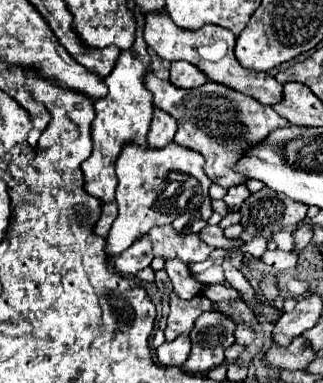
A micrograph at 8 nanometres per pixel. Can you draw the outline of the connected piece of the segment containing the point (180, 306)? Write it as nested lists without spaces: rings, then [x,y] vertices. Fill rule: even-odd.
[[[175,292],[170,295],[170,316],[168,316],[168,326],[164,330],[166,340],[174,340],[180,334],[188,334],[194,326],[194,320],[206,312],[212,310],[212,302],[204,296],[196,296],[192,300],[182,300]]]

